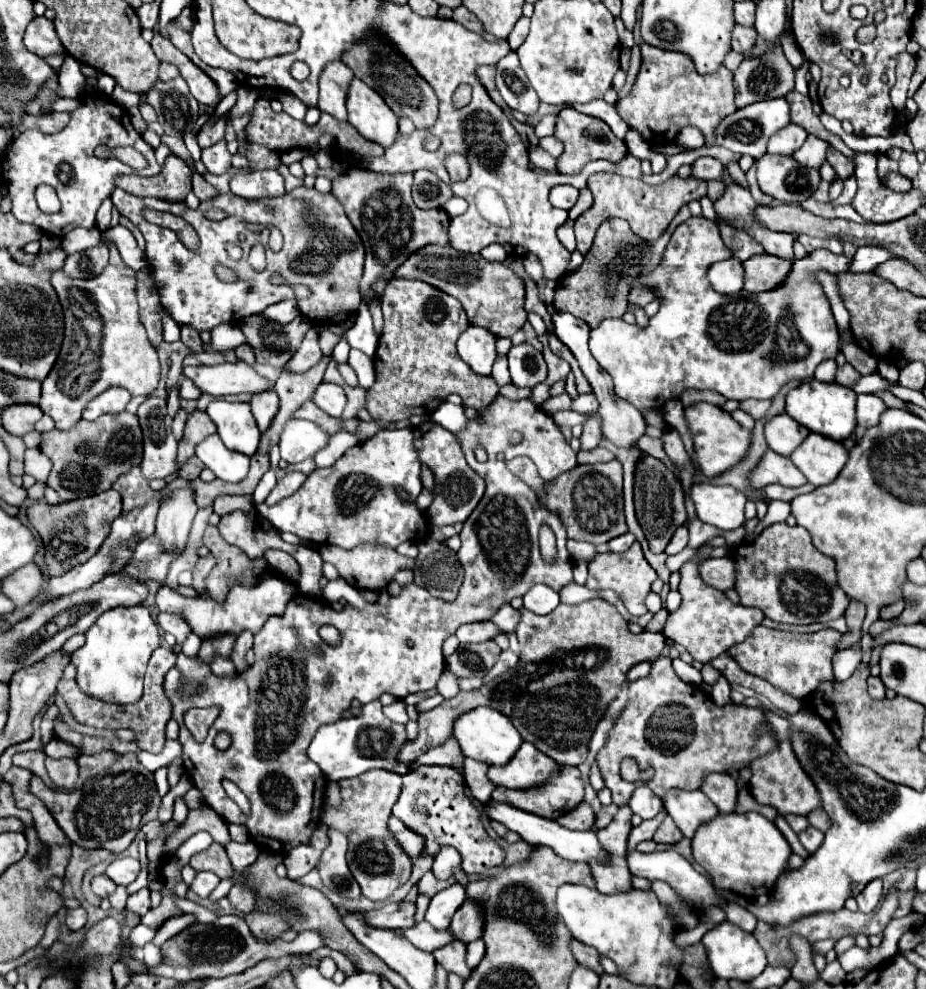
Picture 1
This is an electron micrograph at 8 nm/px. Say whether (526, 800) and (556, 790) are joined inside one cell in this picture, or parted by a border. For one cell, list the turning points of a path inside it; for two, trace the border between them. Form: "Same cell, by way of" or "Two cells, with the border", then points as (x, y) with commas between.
Same cell, by way of (541, 798)

